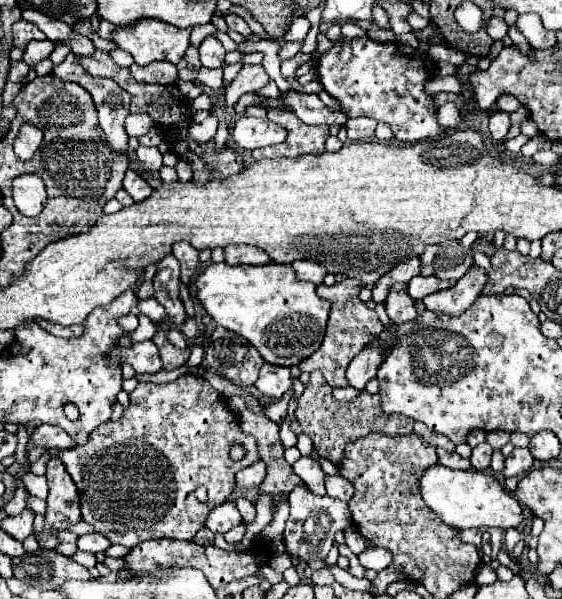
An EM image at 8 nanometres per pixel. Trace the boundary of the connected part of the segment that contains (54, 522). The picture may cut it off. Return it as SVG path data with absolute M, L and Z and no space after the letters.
M53 456L47 462L47 482L49 482L49 496L47 496L47 512L45 512L45 526L41 532L35 532L41 550L55 550L61 540L53 534L53 530L67 530L71 524L81 522L79 510L79 492L67 472L63 462Z

